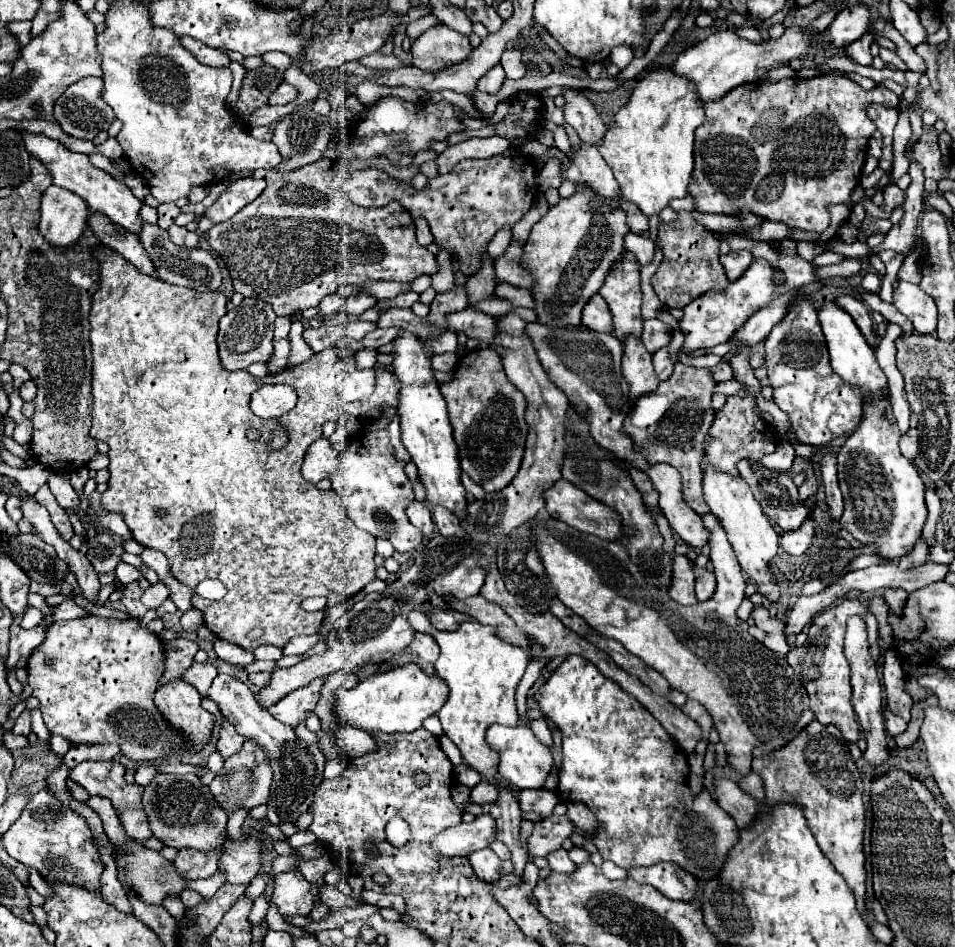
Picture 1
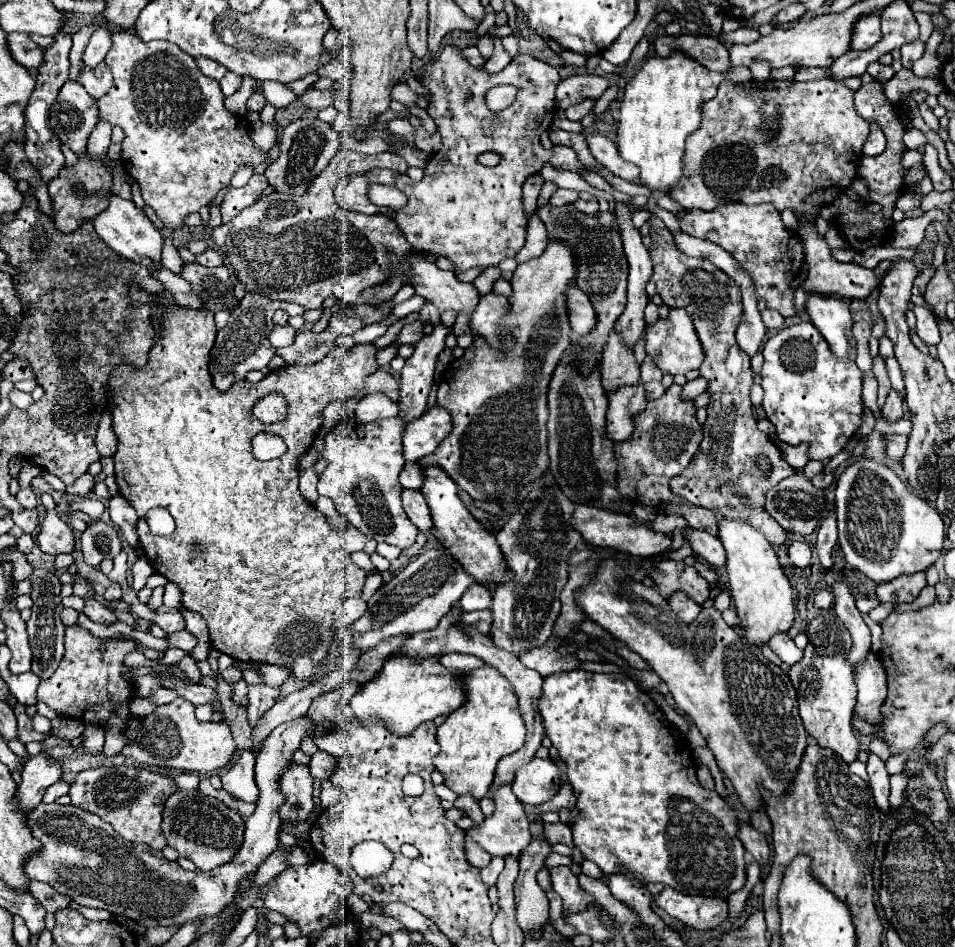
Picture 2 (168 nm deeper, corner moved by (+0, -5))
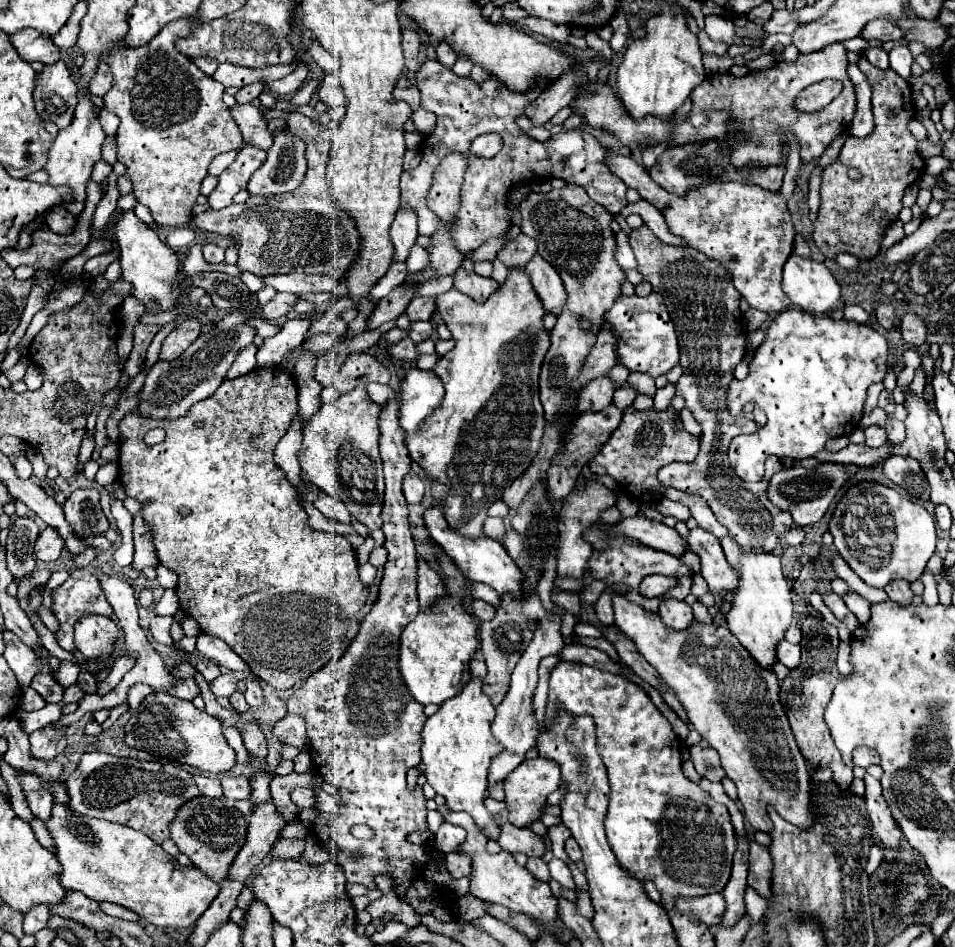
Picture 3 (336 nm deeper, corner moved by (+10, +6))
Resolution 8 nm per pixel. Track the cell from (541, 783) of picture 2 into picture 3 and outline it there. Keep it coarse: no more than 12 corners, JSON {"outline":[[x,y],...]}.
{"outline":[[546,757],[522,761],[506,779],[508,821],[540,819],[560,787],[560,767]]}

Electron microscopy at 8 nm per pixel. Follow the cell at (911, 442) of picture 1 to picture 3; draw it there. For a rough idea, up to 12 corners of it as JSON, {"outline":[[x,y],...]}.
{"outline":[[880,425],[862,427],[868,447],[886,443],[886,429]]}

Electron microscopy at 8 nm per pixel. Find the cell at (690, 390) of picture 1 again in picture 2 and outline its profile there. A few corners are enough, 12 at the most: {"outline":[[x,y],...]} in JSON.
{"outline":[[672,384],[614,446],[632,504],[716,534],[718,516],[668,486],[702,442],[692,400]]}

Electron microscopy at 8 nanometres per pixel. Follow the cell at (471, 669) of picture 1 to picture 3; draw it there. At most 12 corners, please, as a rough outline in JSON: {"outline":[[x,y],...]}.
{"outline":[[472,677],[426,719],[422,763],[450,811],[488,839],[486,777],[502,745],[496,707]]}

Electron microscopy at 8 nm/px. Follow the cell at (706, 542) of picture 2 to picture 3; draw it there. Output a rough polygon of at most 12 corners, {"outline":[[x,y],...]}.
{"outline":[[696,527],[688,537],[710,593],[734,589],[720,541]]}

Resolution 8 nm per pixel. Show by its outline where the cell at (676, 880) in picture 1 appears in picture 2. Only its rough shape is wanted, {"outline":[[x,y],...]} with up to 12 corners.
{"outline":[[664,888],[658,908],[690,930],[718,928],[728,916],[720,898]]}

